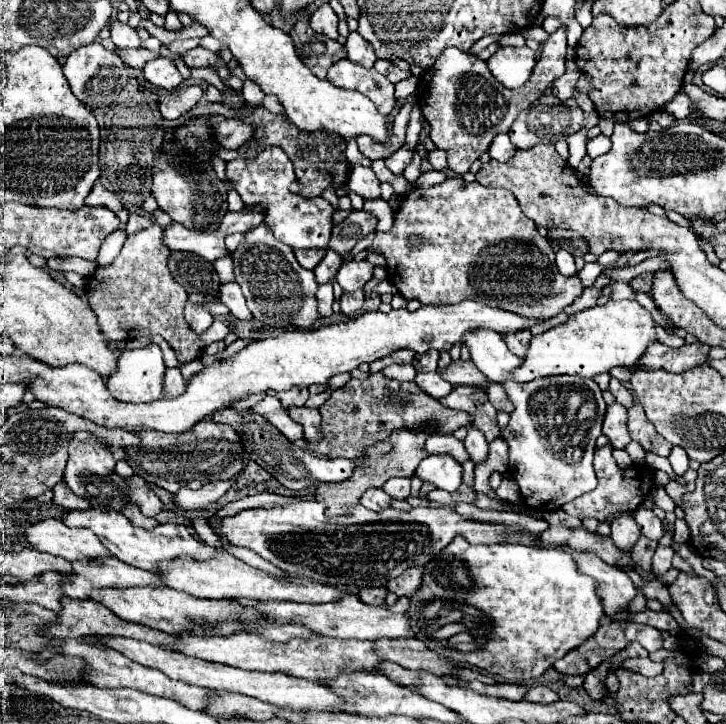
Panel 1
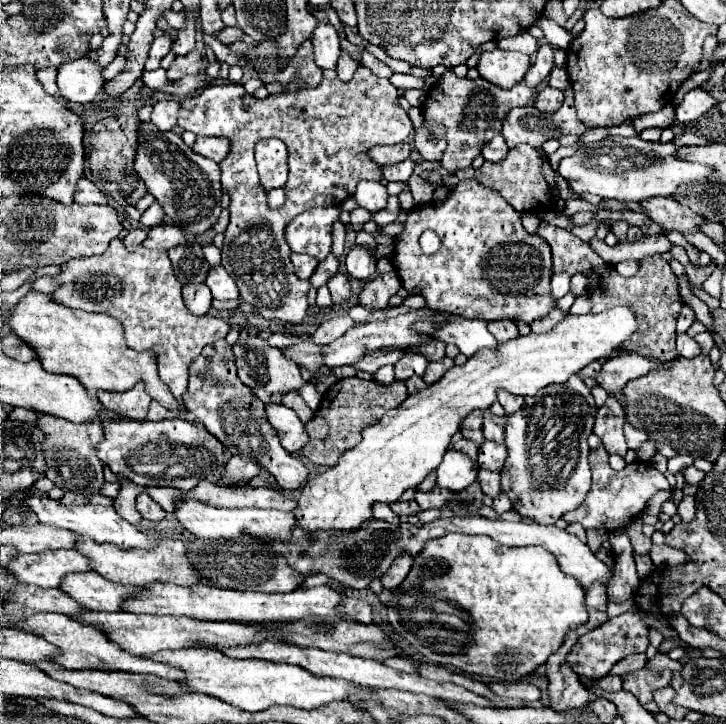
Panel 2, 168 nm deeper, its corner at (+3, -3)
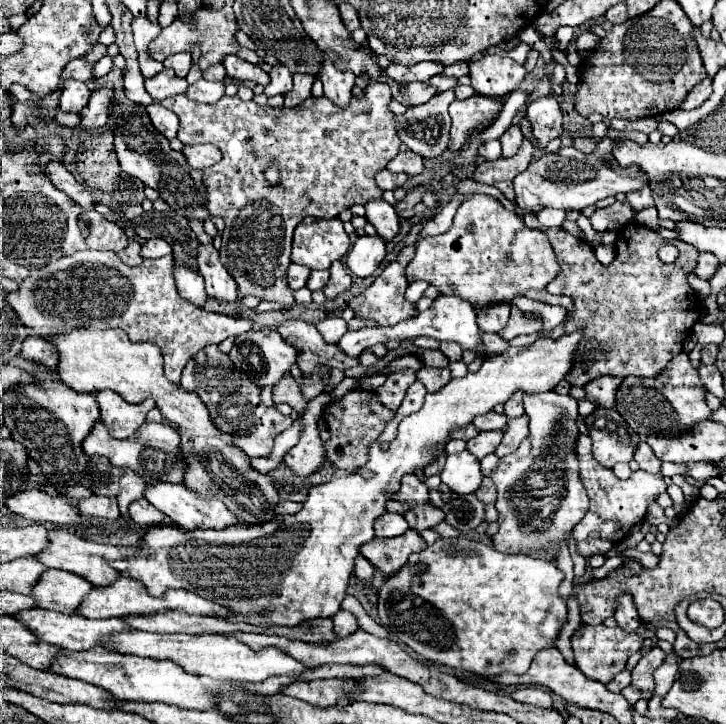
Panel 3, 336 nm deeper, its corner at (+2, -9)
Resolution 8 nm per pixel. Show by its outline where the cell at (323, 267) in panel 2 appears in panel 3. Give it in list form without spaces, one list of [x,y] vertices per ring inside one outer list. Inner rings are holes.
[[[311,271],[309,279],[307,279],[307,289],[309,291],[323,289],[323,285],[327,283],[327,279],[329,279],[329,271]]]

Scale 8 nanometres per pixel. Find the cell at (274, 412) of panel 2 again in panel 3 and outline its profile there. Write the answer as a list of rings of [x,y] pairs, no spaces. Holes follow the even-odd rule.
[[[321,393],[313,401],[309,401],[305,409],[305,431],[301,433],[299,443],[285,455],[285,465],[299,477],[309,477],[315,471],[323,467],[325,459],[325,447],[319,437],[317,421],[321,419],[323,409],[331,403],[331,397],[327,393]]]

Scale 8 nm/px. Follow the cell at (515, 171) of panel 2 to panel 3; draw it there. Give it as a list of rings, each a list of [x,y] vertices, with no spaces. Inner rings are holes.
[[[523,139],[523,145],[519,149],[519,153],[513,159],[497,159],[497,161],[487,161],[483,165],[477,165],[473,171],[473,179],[477,183],[485,183],[485,185],[495,185],[497,189],[503,191],[503,195],[513,201],[513,179],[515,175],[519,175],[521,171],[527,169],[527,165],[531,163],[535,153],[535,147],[529,139]]]

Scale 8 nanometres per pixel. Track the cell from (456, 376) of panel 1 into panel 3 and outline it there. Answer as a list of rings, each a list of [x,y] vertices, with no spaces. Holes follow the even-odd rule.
[[[423,367],[417,371],[417,379],[425,385],[429,393],[437,393],[445,383],[451,381],[451,371],[449,369],[435,369],[435,367]]]

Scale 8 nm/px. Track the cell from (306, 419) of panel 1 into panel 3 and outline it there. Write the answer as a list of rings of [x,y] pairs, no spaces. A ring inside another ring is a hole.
[[[285,373],[281,377],[281,381],[273,387],[273,403],[279,405],[279,403],[287,403],[291,405],[297,413],[303,413],[307,403],[303,401],[301,397],[301,391],[299,391],[299,383],[291,377],[291,373]]]

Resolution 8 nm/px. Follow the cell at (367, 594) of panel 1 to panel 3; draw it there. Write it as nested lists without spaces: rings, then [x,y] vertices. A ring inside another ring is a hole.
[[[339,611],[337,615],[333,615],[333,629],[337,631],[339,637],[347,637],[347,635],[351,635],[353,631],[357,631],[359,625],[357,625],[357,619],[355,619],[353,613],[349,613],[349,611]]]

